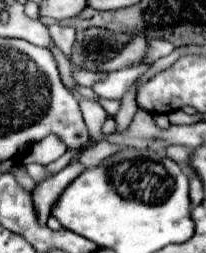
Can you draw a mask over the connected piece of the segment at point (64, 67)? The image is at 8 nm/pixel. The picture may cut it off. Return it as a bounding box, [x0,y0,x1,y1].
[51,45,76,91]

